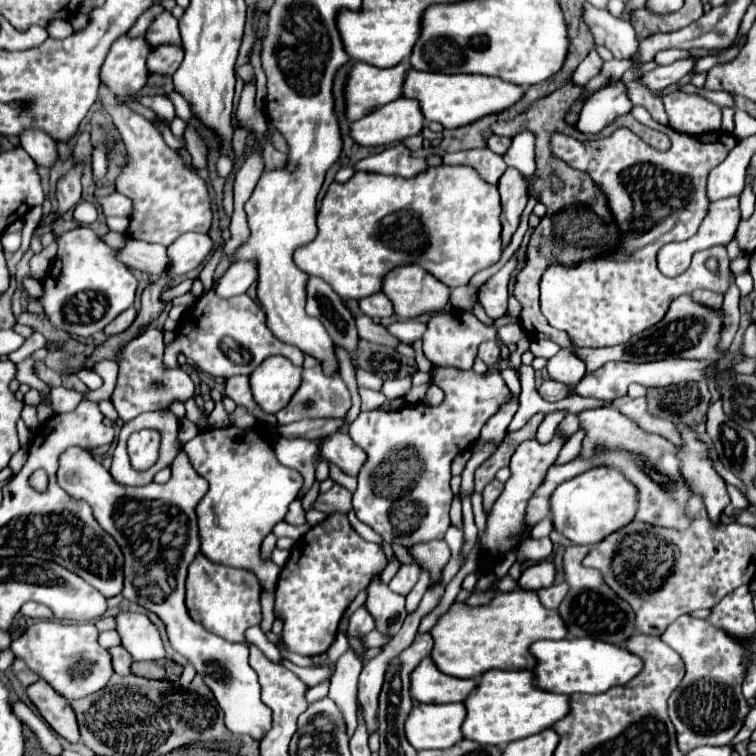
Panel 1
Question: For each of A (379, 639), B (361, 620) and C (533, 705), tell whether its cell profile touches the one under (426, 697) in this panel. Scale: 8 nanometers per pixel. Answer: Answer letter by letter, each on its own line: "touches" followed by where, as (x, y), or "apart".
A: apart
B: apart
C: touches (471, 692)

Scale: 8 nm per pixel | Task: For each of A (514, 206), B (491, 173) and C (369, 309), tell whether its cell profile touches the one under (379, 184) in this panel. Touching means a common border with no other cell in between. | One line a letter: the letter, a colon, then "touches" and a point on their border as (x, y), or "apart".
A: touches (499, 216)
B: touches (472, 168)
C: touches (370, 295)

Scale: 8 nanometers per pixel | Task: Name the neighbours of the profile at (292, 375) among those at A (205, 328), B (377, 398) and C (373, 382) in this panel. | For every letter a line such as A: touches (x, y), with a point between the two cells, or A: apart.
A: touches (279, 355)
B: apart
C: apart

